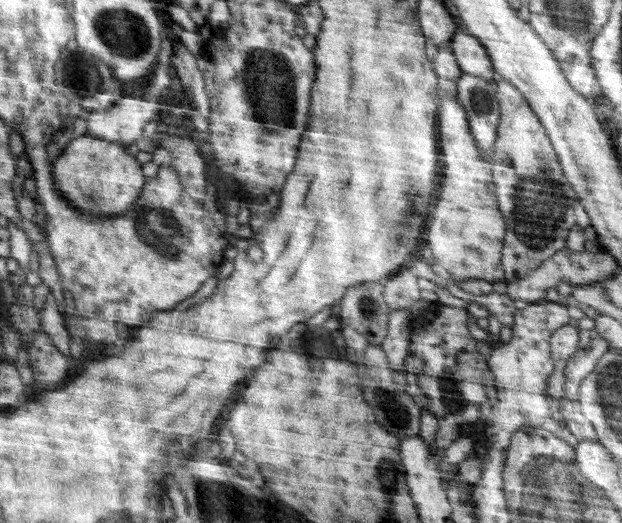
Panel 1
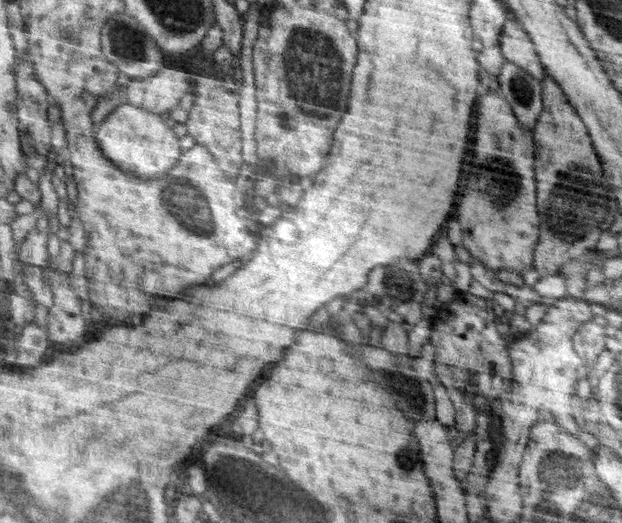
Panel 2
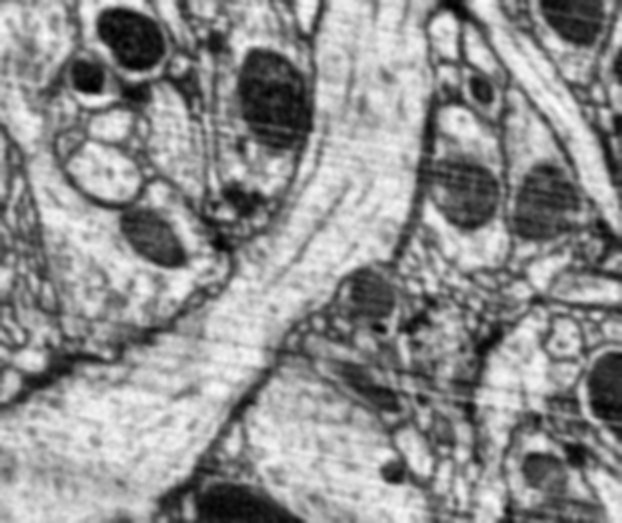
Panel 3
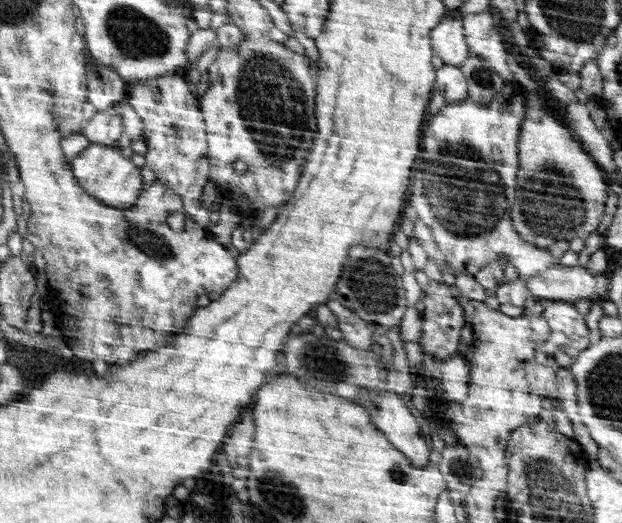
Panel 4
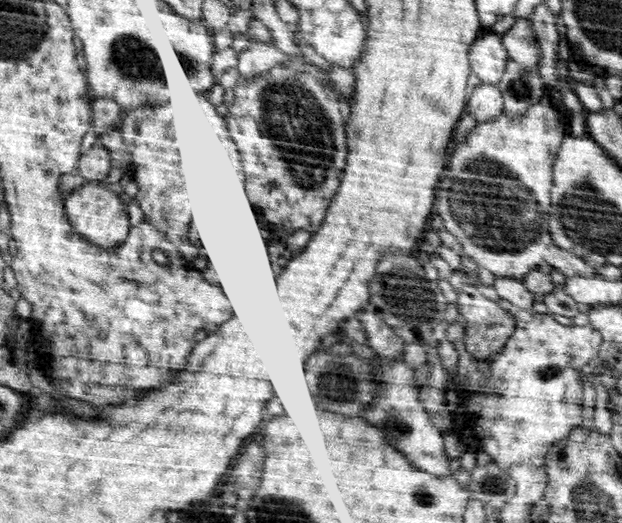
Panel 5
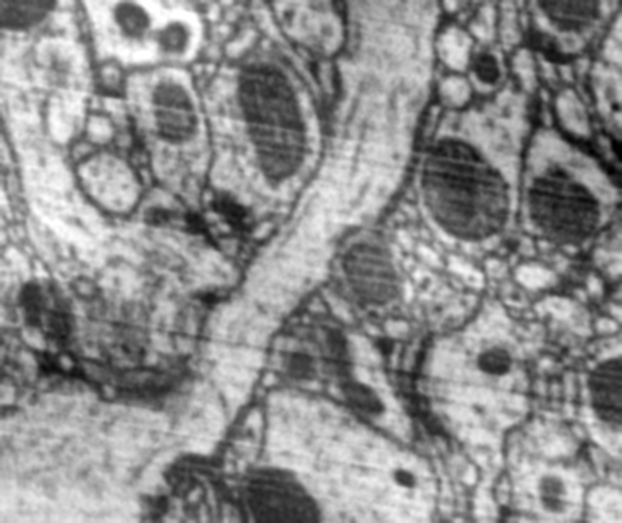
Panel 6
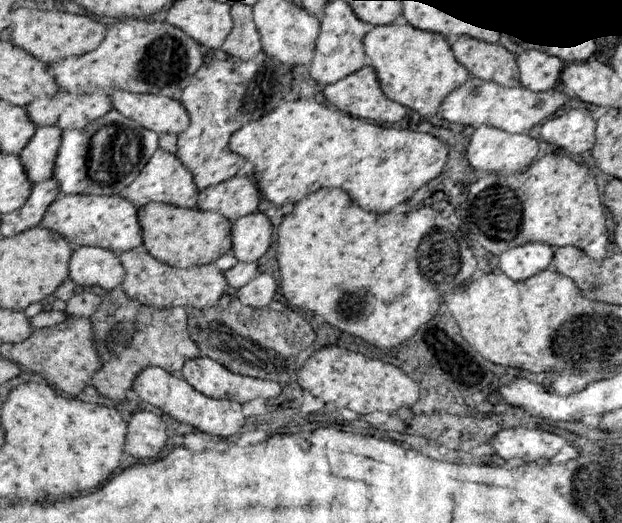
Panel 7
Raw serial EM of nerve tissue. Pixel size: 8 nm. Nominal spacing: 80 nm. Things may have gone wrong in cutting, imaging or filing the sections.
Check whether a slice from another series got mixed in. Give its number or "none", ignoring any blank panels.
7

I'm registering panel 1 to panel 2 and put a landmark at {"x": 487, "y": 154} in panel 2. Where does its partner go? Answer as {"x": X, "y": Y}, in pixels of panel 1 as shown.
{"x": 450, "y": 162}

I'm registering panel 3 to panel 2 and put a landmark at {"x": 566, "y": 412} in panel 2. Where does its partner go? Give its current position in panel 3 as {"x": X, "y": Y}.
{"x": 546, "y": 414}

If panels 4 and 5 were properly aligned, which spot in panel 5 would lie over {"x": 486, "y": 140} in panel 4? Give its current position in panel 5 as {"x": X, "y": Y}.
{"x": 516, "y": 157}

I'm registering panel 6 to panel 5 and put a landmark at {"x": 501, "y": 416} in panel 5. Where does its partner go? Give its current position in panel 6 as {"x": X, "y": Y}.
{"x": 462, "y": 402}

